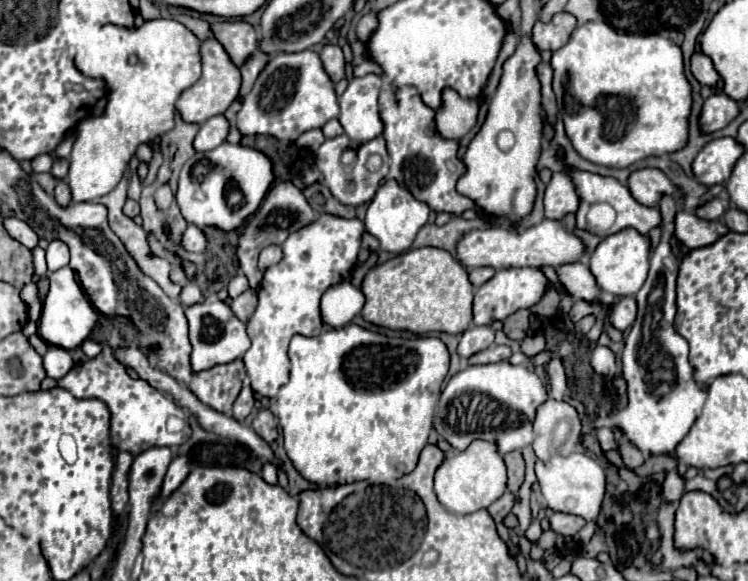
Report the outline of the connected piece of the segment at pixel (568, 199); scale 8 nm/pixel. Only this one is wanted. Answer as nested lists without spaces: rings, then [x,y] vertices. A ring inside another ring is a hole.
[[[555,172],[545,188],[543,206],[547,218],[565,218],[569,212],[577,212],[577,194],[573,194],[573,182],[565,178],[565,172]]]

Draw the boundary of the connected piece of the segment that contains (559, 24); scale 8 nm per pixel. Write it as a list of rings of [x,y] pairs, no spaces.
[[[567,12],[555,14],[549,22],[537,20],[531,30],[533,44],[537,46],[537,50],[545,54],[555,52],[561,46],[565,46],[565,42],[569,42],[569,36],[575,30],[575,26],[577,26],[577,20]]]

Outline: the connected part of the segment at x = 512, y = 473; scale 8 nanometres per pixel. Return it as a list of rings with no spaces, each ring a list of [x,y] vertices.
[[[509,452],[503,456],[505,466],[507,466],[507,488],[517,494],[521,482],[523,482],[523,472],[525,472],[525,462],[521,452]]]

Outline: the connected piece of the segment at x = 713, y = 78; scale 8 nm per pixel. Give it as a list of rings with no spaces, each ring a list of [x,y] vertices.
[[[701,52],[693,54],[693,58],[691,58],[691,70],[693,70],[695,78],[697,78],[701,84],[705,84],[705,86],[715,86],[715,84],[719,82],[719,78],[721,78],[721,76],[717,74],[711,58],[705,56],[705,54],[701,54]]]

